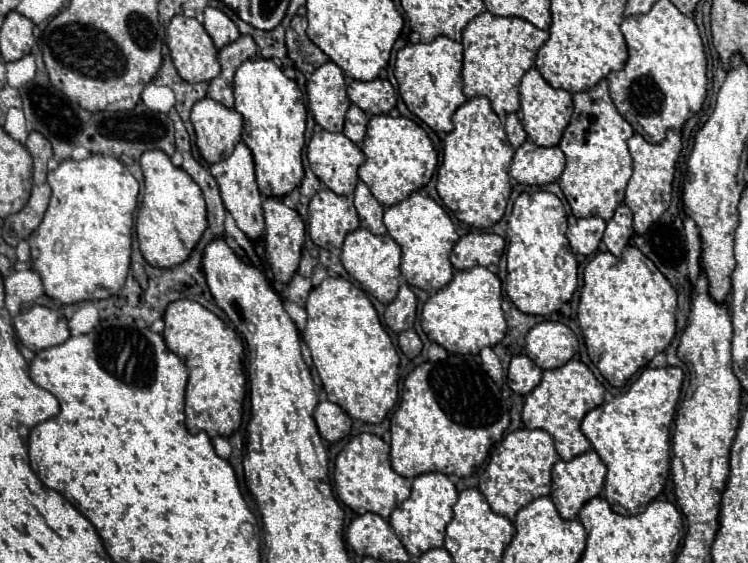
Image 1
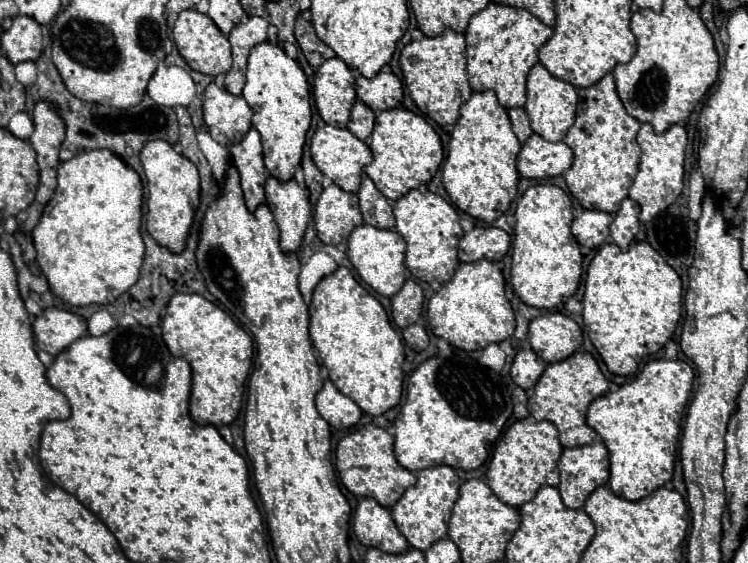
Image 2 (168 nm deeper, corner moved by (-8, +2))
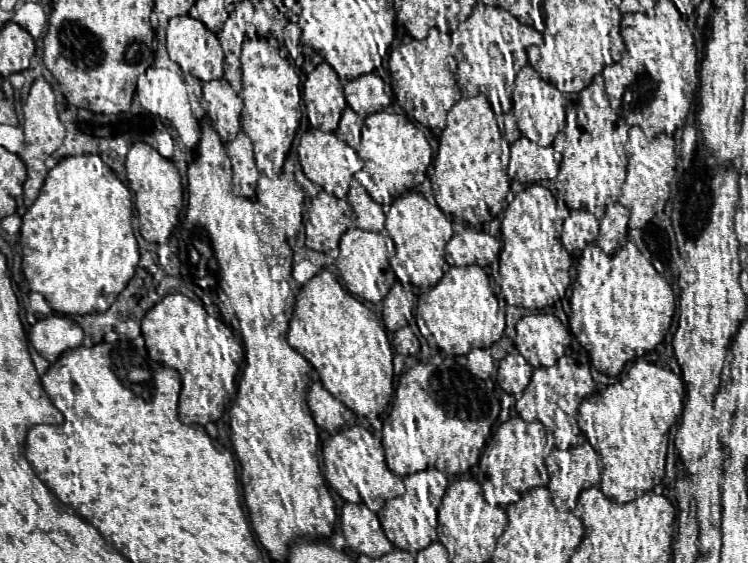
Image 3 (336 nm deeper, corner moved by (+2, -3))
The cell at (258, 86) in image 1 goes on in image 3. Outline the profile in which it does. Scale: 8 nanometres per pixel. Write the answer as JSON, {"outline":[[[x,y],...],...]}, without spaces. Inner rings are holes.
{"outline":[[[253,38],[243,44],[241,64],[243,86],[237,92],[243,102],[241,128],[253,142],[253,158],[259,172],[265,176],[275,176],[281,172],[299,128],[299,78],[295,70],[289,66],[289,62],[281,58],[279,52],[273,46],[269,46],[265,38]]]}

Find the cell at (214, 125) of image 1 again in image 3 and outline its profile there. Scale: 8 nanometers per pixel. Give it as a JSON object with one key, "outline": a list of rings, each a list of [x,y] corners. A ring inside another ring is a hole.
{"outline":[[[227,80],[203,82],[203,110],[217,130],[223,144],[227,144],[239,130],[241,100]]]}

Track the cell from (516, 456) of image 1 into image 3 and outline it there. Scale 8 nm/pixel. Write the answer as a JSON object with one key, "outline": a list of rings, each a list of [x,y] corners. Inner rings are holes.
{"outline":[[[511,418],[503,422],[481,454],[477,482],[483,490],[485,502],[493,506],[515,504],[527,490],[547,486],[549,474],[543,466],[543,460],[545,460],[545,428],[541,426],[541,422],[527,424],[521,418]]]}

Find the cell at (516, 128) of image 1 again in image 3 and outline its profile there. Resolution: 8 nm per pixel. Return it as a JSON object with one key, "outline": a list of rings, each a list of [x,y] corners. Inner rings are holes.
{"outline":[[[511,112],[496,116],[496,120],[504,138],[507,138],[507,142],[509,142],[509,144],[511,144],[511,142],[515,142],[515,140],[521,136],[521,132],[519,132],[519,128],[517,128],[515,118],[513,118],[513,114],[511,114]]]}

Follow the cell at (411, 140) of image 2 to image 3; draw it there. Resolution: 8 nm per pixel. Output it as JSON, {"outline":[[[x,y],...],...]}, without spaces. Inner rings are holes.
{"outline":[[[375,112],[365,118],[363,140],[357,150],[363,160],[363,168],[357,172],[357,182],[377,204],[391,204],[395,196],[413,190],[419,184],[419,174],[425,174],[431,164],[433,150],[425,138],[425,134],[401,114]]]}

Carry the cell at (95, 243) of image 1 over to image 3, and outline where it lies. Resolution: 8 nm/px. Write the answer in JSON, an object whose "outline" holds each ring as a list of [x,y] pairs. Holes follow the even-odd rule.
{"outline":[[[75,154],[61,158],[45,176],[35,204],[25,212],[21,226],[23,274],[33,292],[45,296],[49,306],[61,314],[105,312],[135,276],[139,264],[139,246],[131,227],[132,202],[117,174],[97,154]]]}

